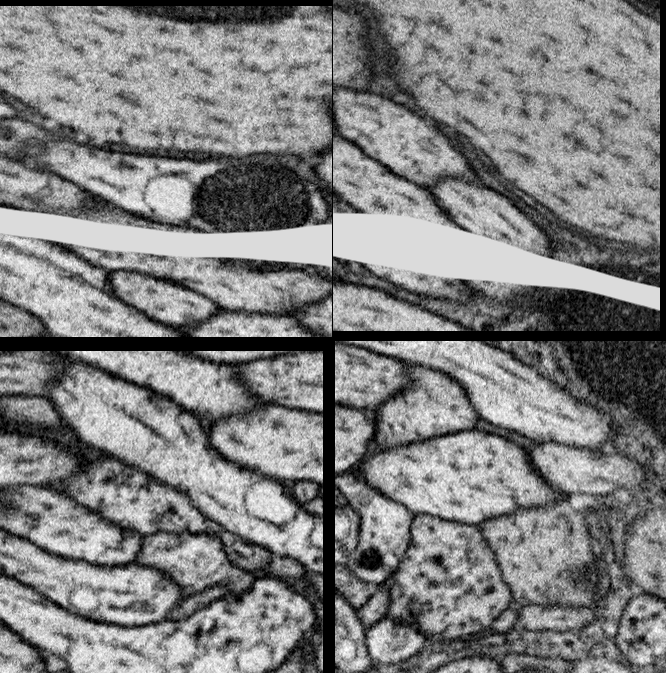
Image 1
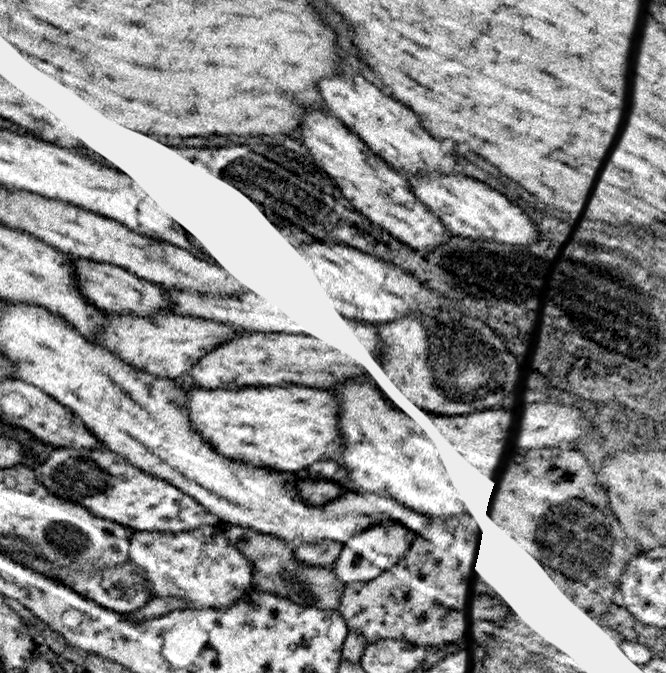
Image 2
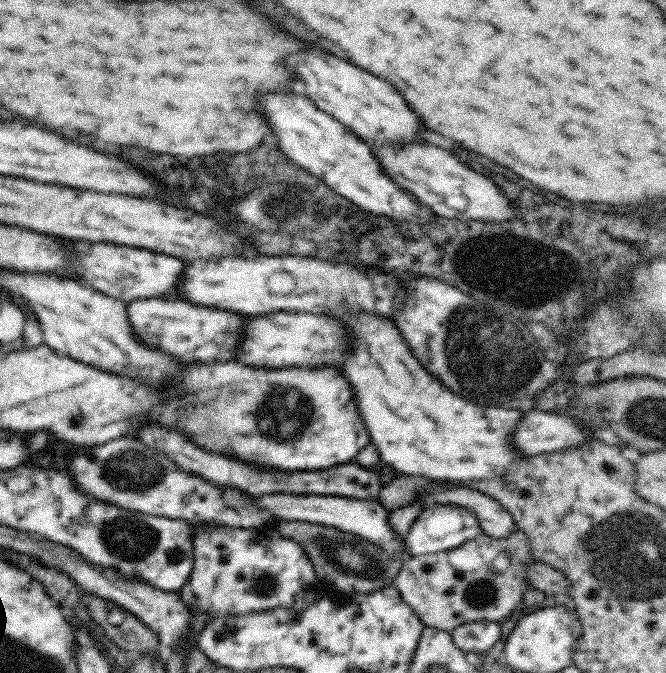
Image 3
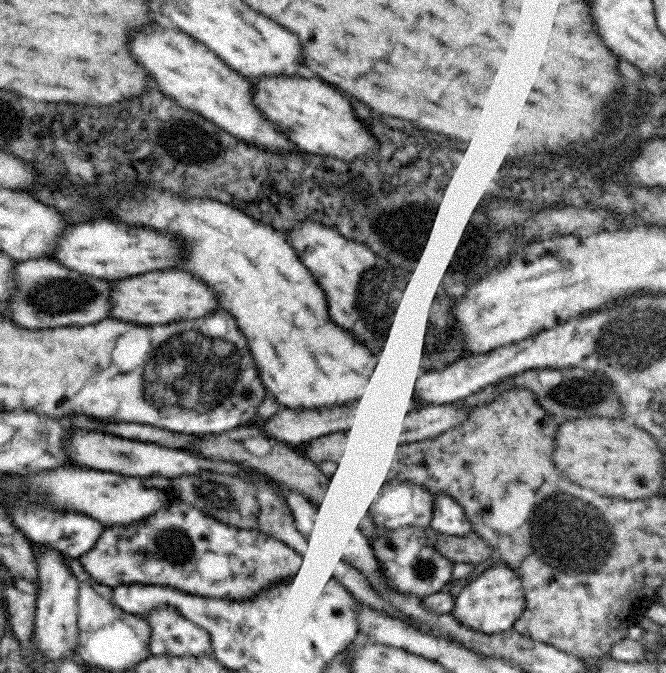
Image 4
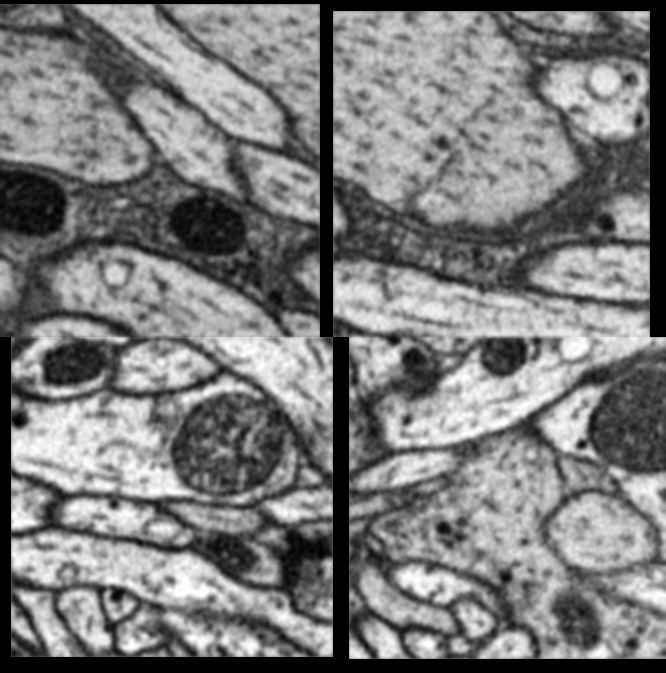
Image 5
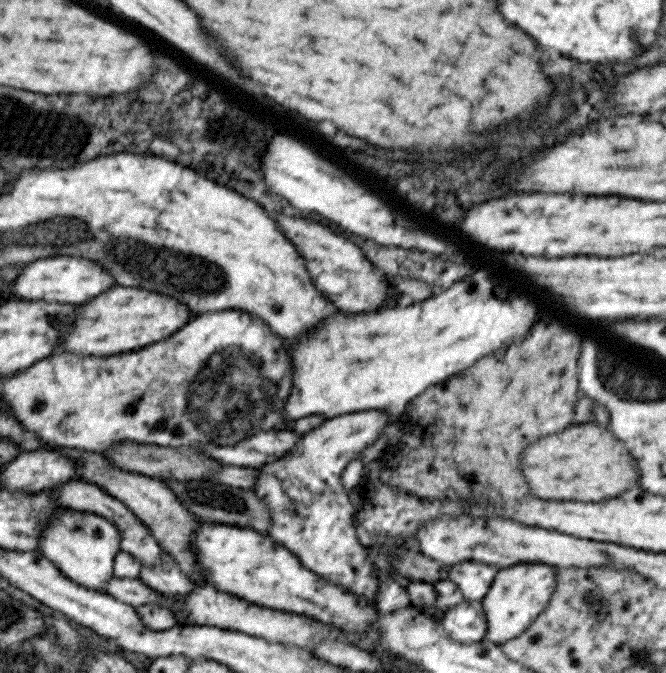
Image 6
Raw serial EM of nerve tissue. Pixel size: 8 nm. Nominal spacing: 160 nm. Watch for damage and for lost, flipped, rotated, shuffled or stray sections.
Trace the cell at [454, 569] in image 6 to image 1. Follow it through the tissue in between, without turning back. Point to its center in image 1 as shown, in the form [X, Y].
[128, 423]

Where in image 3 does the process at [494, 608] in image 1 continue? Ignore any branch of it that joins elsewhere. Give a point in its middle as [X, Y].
[448, 589]

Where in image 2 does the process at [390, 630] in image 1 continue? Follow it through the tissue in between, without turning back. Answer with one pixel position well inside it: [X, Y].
[387, 659]

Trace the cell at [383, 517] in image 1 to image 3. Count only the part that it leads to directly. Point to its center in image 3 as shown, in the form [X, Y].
[438, 528]

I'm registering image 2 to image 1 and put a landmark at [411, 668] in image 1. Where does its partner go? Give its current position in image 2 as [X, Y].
[400, 672]

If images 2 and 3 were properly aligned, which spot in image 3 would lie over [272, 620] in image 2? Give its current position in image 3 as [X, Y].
[343, 602]

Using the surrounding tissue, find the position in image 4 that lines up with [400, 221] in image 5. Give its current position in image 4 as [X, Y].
[376, 112]

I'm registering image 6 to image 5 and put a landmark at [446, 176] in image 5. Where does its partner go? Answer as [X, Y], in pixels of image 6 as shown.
[452, 126]

